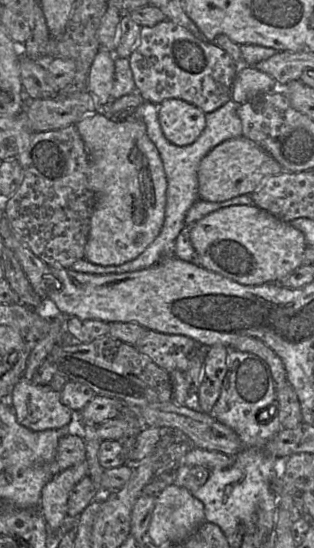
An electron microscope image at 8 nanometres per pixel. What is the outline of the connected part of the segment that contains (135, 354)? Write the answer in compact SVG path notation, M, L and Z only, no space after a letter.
M111 335L99 337L91 342L54 346L50 358L69 382L89 386L97 395L118 399L123 402L117 418L127 422L128 428L122 438L127 449L134 449L137 437L145 429L141 410L155 403L174 402L174 386L171 374L156 365L135 345L130 345Z

